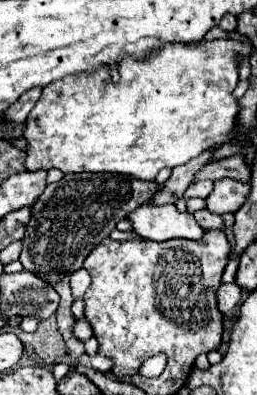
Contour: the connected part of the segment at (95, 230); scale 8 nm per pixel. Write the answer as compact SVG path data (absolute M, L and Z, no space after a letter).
M116 173L64 175L58 183L48 185L40 199L32 205L32 217L22 239L24 249L20 253L20 263L26 271L48 281L58 291L62 301L56 311L57 323L72 365L84 355L84 343L74 339L70 331L76 320L70 311L70 275L82 267L88 253L110 235L118 221L126 219L128 213L144 205L160 187L162 185L154 185L152 181L140 181L136 177Z

